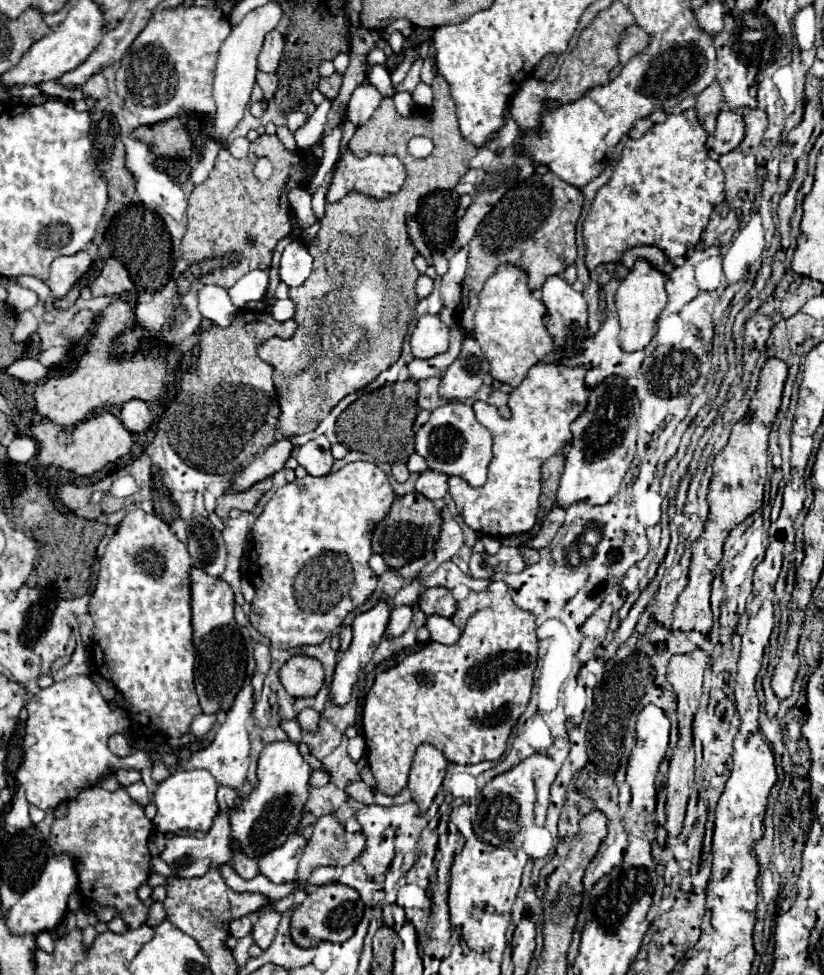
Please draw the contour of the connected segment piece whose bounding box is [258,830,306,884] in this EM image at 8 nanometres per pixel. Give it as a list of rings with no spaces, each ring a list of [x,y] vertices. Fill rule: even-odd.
[[[300,830],[292,832],[280,848],[266,852],[258,860],[260,874],[268,876],[276,884],[296,880],[296,870],[298,870],[298,862],[304,846],[306,846],[306,838],[302,836],[302,832]]]

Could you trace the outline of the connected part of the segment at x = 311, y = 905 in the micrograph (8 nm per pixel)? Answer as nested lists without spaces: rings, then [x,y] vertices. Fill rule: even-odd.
[[[332,882],[314,888],[312,894],[306,896],[306,900],[292,912],[292,922],[290,922],[290,936],[300,948],[314,948],[318,942],[344,942],[348,940],[356,926],[360,924],[364,914],[364,904],[354,892],[354,888],[346,888],[344,884]]]

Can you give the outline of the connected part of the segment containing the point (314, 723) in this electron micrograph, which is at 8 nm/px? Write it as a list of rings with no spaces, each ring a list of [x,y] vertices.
[[[304,708],[300,714],[298,714],[298,722],[302,726],[302,730],[306,732],[316,732],[318,730],[318,722],[320,722],[320,714],[312,708]]]

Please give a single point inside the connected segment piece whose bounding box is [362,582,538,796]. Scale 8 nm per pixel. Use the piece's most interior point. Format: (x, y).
(465, 698)

